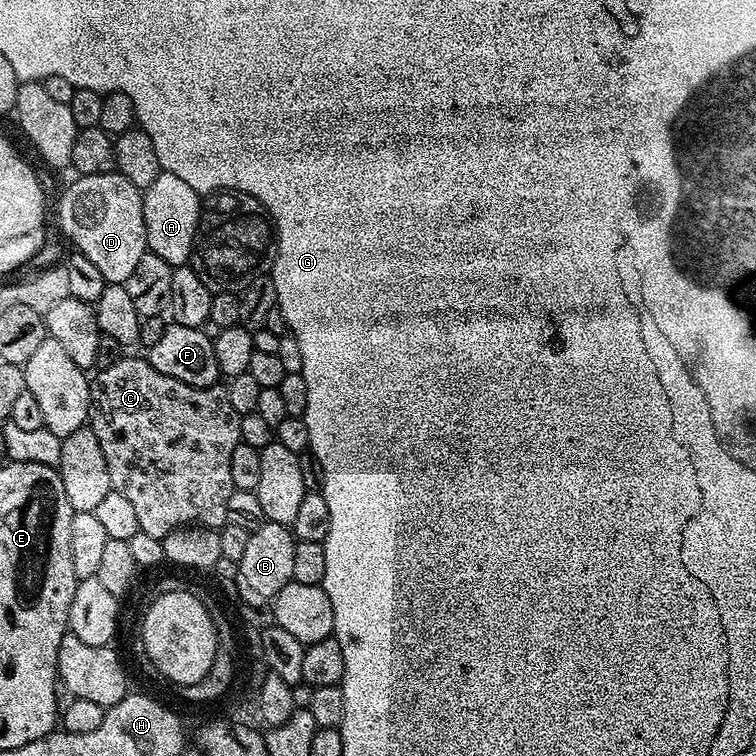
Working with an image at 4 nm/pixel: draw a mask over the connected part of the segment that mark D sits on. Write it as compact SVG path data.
M117 171L76 178L60 196L60 228L68 235L69 242L73 244L71 247L94 262L94 267L101 272L105 284L124 284L128 281L142 254L148 251L141 189Z

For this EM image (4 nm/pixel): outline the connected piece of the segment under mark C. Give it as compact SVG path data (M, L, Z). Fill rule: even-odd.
M125 355L116 360L114 366L99 369L90 380L90 402L88 403L87 427L94 430L94 438L98 438L98 446L102 446L102 455L106 457L106 470L110 470L112 491L124 495L133 506L134 514L138 518L141 532L150 534L150 538L163 540L166 534L175 528L185 526L199 526L202 528L215 528L219 530L228 523L226 518L226 502L233 492L230 478L230 457L234 454L234 446L240 442L240 417L236 415L234 406L230 406L230 398L226 398L226 390L219 383L209 388L195 388L186 386L186 382L178 382L178 378L170 378L170 374L158 374L154 366L150 366L147 359Z

